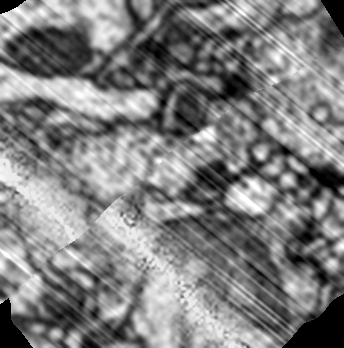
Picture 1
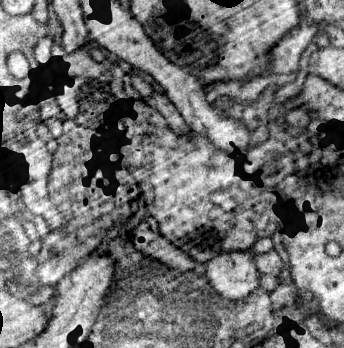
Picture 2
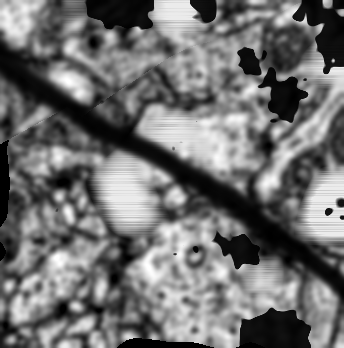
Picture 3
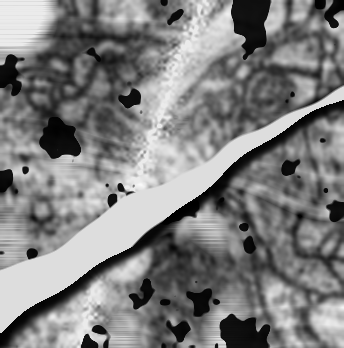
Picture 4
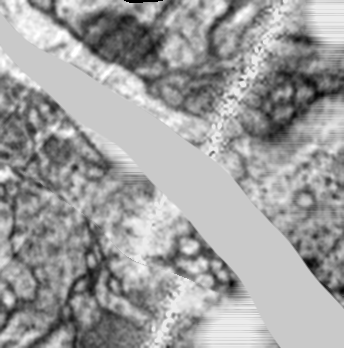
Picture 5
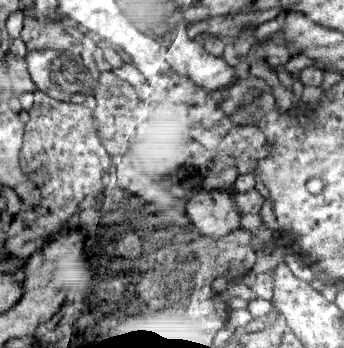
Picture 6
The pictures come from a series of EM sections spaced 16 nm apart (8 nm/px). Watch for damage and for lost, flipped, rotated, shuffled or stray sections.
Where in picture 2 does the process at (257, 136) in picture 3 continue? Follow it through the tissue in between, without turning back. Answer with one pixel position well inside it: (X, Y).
(206, 205)

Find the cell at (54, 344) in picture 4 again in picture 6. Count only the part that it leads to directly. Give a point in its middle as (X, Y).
(322, 327)

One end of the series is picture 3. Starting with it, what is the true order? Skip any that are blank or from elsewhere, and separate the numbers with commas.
3, 2, 6, 1, 5, 4

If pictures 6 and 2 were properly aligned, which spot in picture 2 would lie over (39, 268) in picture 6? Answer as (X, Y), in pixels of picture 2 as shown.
(67, 297)

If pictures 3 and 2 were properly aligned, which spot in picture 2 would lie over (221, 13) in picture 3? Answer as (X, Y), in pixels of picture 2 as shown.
(42, 127)

